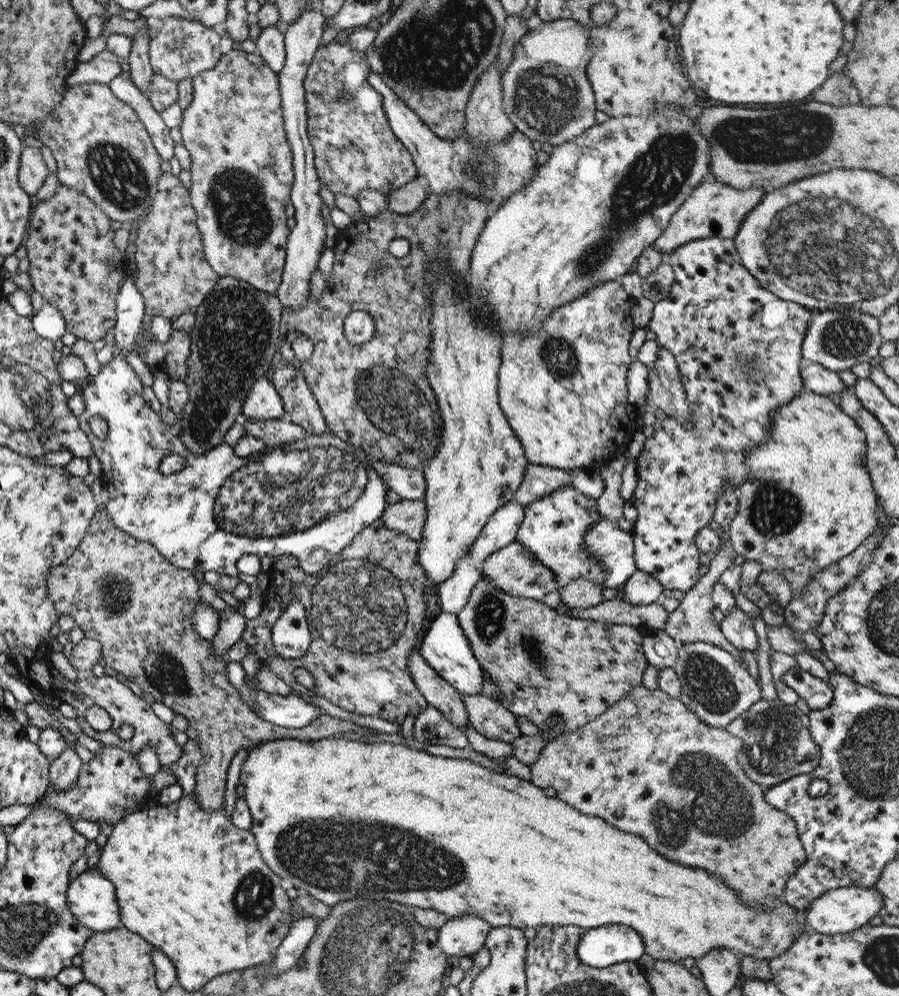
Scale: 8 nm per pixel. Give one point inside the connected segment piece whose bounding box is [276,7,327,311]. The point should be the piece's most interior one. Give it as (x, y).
(305, 243)

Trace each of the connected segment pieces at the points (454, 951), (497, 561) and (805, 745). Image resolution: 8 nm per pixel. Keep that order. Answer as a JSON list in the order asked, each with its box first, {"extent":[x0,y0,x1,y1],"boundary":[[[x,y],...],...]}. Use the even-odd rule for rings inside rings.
[{"extent":[436,915,490,957],"boundary":[[[473,915],[451,918],[436,929],[436,943],[447,957],[473,955],[483,947],[490,928],[485,920]]]},{"extent":[478,540,561,607],"boundary":[[[515,540],[505,547],[497,549],[491,556],[485,557],[478,567],[480,576],[486,578],[491,585],[496,586],[505,594],[531,598],[549,607],[561,603],[560,595],[556,590],[554,574]]]},{"extent":[725,699,820,788],"boundary":[[[759,699],[745,712],[737,715],[725,728],[731,736],[741,740],[742,749],[737,763],[749,780],[765,788],[780,784],[793,776],[809,775],[817,767],[820,750],[811,740],[808,716],[795,705]]]}]

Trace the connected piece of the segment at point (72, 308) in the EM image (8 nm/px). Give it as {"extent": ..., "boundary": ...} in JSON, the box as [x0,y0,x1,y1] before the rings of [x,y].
{"extent":[26,184,127,342],"boundary":[[[57,184],[54,194],[47,200],[38,201],[29,215],[26,256],[29,259],[27,273],[32,291],[41,295],[63,317],[65,331],[75,339],[93,342],[103,339],[107,331],[115,325],[115,297],[121,287],[127,267],[123,264],[122,253],[113,243],[111,219],[88,197],[77,189]]]}

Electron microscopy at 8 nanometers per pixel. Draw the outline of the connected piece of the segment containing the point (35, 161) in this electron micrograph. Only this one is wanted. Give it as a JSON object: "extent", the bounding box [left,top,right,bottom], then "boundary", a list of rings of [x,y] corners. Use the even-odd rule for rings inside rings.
{"extent":[18,146,47,195],"boundary":[[[23,146],[18,164],[18,183],[28,194],[34,195],[47,176],[47,168],[39,148]]]}

